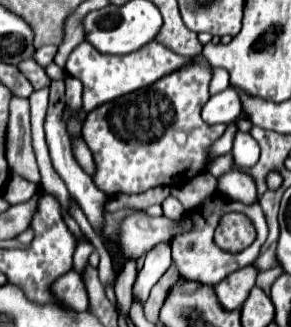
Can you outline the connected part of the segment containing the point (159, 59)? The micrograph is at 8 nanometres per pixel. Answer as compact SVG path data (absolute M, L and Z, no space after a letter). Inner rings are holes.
M84 41L70 53L68 63L66 63L66 73L82 81L84 85L82 107L86 111L94 111L102 103L108 103L126 93L152 85L162 75L168 75L170 71L176 71L178 67L182 67L182 63L190 63L190 57L180 57L158 41L148 43L142 51L134 51L130 55L106 55L106 53L96 51L96 47L90 45L88 41Z

